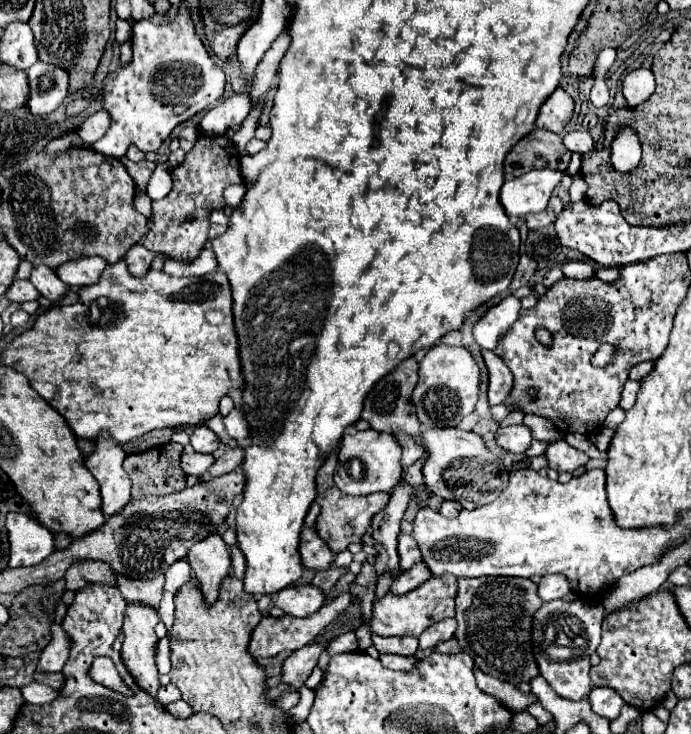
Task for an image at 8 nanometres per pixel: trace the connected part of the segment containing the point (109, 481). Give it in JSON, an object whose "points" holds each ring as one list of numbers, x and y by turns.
{"points":[[100,432,94,440,94,450,84,458,86,468,100,484,102,496,102,512,104,516,112,516,120,512,122,506,130,502,130,480,122,468,126,454,108,432]]}

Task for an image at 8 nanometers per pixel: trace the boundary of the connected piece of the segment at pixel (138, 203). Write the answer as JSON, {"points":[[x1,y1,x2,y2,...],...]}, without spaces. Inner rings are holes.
{"points":[[138,192,136,198,134,198,134,206,140,214,144,214,146,218,152,218,152,210,150,210,150,196,146,192]]}

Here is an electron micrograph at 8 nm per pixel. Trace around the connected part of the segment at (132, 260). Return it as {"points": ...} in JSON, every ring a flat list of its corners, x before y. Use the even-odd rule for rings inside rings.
{"points":[[132,244,130,250,124,254,124,260,126,260,130,274,136,276,136,278,142,278,142,276,148,274,154,256,156,254,152,250,146,250,142,244]]}

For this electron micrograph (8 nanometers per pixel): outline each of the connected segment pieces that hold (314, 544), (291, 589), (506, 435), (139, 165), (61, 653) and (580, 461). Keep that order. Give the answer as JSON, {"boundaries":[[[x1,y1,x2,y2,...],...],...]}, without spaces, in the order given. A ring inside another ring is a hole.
{"boundaries":[[[308,526,302,528,300,556,302,556,302,564,312,570,324,570,332,564,332,552,324,544,324,540,320,540,316,528,308,528]],[[294,584,278,592,276,606,292,616,310,616,324,604,324,590,314,584]],[[522,424,518,426,508,426,508,428,500,428,494,436,496,444,500,448,504,448,506,452,514,452,514,454,524,454,524,450,530,446,532,438,530,438,530,430,524,428]],[[126,156,122,158,122,164,126,166,126,170,128,170,128,174,134,178,134,182,136,182,136,188,140,190,146,190,146,184,148,184,148,180,150,180,150,176,152,176,152,172,154,172,154,162,150,162,150,160,140,160,140,162,130,162]],[[52,624,52,640,40,652,38,672,60,672,68,660,70,640,64,636,64,628,60,624]],[[564,440,552,442,546,448,544,456,548,460,548,468,552,468,556,472,574,472,578,466,584,466,588,462,588,456,584,452,572,448]]]}

